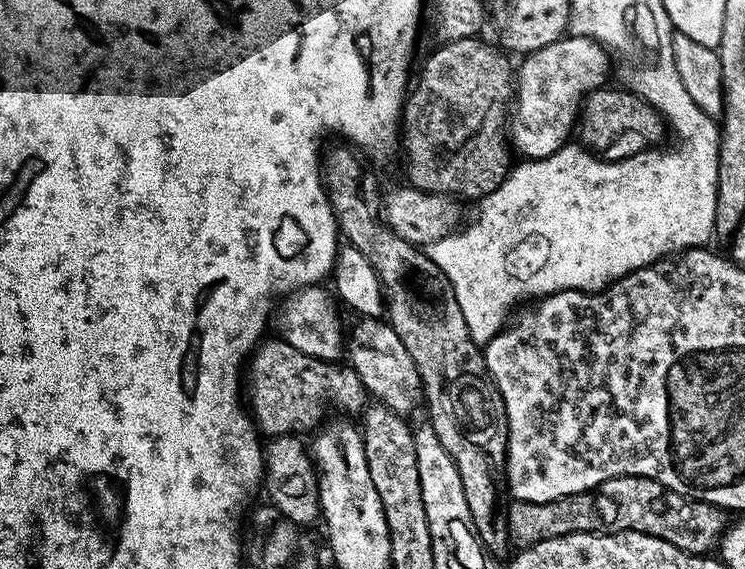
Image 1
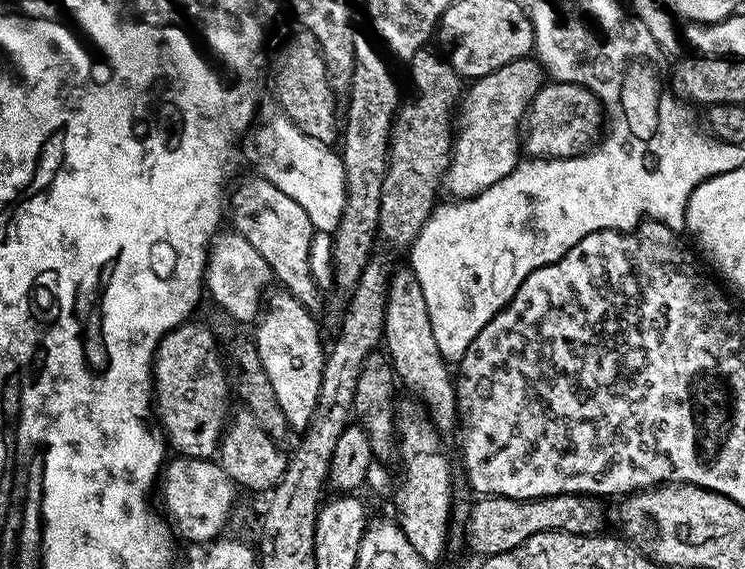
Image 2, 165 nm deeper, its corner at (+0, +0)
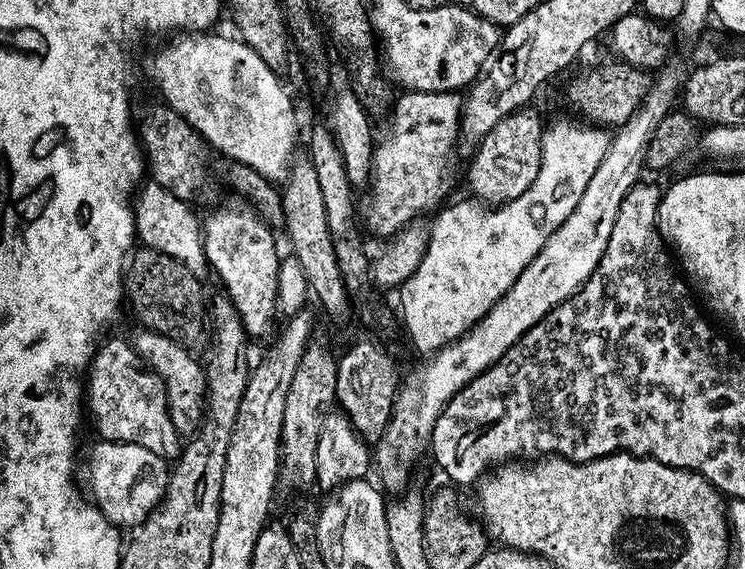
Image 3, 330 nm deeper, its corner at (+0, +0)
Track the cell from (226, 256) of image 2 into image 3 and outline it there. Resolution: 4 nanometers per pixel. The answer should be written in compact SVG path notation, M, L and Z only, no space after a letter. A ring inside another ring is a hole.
M152 180L137 191L132 205L136 234L143 247L153 248L164 255L169 255L170 258L176 258L199 278L205 275L204 272L209 271L208 259L204 256L202 222L189 203L176 198L174 194Z

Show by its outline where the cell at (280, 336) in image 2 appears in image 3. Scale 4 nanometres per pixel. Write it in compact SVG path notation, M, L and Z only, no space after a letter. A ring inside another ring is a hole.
M247 199L228 200L202 220L204 256L208 267L220 275L223 291L236 308L249 337L264 336L278 317L278 270L282 259L276 253L276 236L260 212Z

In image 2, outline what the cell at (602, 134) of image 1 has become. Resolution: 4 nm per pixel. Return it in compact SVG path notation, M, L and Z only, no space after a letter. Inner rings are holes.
M548 82L536 91L524 117L522 148L532 158L562 160L587 153L601 132L602 107L594 93L582 85Z

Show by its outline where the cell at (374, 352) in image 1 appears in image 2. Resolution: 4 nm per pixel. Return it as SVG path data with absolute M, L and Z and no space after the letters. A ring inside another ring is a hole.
M259 176L242 183L228 200L228 220L231 227L270 266L275 283L285 292L289 292L303 308L319 313L321 285L314 282L310 274L310 242L315 231L306 212L287 194L278 190L270 181Z

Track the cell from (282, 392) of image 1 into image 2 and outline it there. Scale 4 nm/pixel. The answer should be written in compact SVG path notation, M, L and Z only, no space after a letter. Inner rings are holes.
M192 323L179 324L173 332L167 332L156 347L156 359L152 362L154 412L158 420L160 416L159 427L167 443L171 447L173 444L181 457L211 460L217 455L230 416L230 379L225 361L222 358L220 361L216 353L215 334Z

